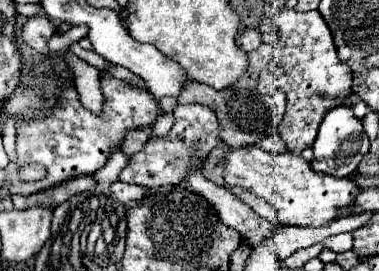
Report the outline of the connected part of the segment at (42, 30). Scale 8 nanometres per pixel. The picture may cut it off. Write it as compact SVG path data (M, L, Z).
M35 16L29 18L23 26L23 40L35 48L39 54L43 54L47 58L49 54L49 46L47 42L51 40L51 36L55 34L55 26L51 24L51 20L43 18L43 16Z

